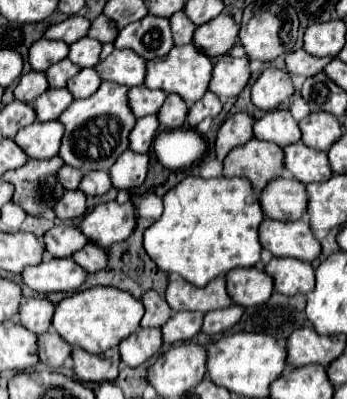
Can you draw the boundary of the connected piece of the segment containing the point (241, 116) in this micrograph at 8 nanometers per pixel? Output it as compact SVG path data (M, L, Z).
M235 113L231 115L219 129L217 141L215 141L215 155L219 161L225 159L225 155L235 149L237 145L247 143L253 137L253 117L247 113Z

